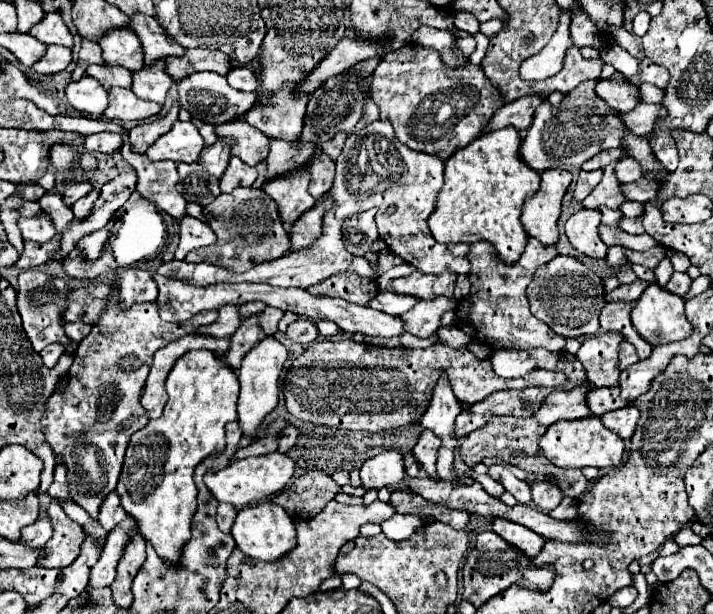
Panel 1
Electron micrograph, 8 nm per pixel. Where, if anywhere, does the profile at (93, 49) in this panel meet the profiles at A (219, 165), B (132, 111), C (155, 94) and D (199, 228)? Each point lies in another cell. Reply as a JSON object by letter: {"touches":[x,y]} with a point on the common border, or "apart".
{"A":"apart","B":"apart","C":"apart","D":"apart"}

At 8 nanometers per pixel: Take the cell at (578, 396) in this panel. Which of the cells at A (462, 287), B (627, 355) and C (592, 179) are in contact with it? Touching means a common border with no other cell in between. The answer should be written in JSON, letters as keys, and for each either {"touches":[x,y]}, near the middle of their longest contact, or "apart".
{"A":"apart","B":"apart","C":"apart"}

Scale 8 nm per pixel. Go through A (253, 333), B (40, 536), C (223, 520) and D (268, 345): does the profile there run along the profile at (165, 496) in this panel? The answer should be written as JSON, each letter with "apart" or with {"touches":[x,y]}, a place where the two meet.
{"A":{"touches":[227,365]},"B":"apart","C":"apart","D":{"touches":[238,395]}}

